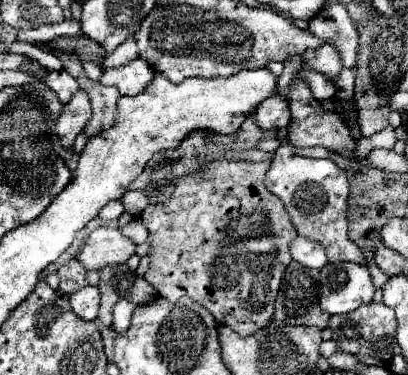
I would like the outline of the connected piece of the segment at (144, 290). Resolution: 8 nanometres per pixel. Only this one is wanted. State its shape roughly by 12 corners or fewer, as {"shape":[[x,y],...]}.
{"shape":[[126,264],[100,270],[98,318],[112,326],[112,308],[126,298],[140,306],[158,298],[154,286]]}

